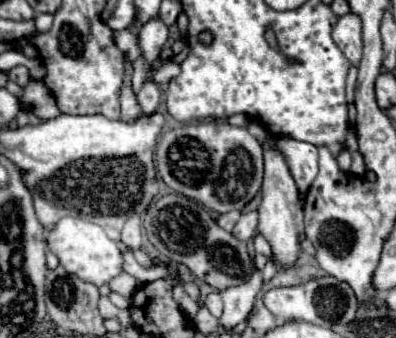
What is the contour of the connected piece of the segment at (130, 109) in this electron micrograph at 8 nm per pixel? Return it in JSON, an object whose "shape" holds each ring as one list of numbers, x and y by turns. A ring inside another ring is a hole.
{"shape":[[126,61,126,77,124,77,124,87,122,87,122,97,120,97,120,101,122,101,122,119,124,121,132,121,132,119,142,115,142,107,138,105,136,95,132,91,130,77,132,77,132,63]]}

